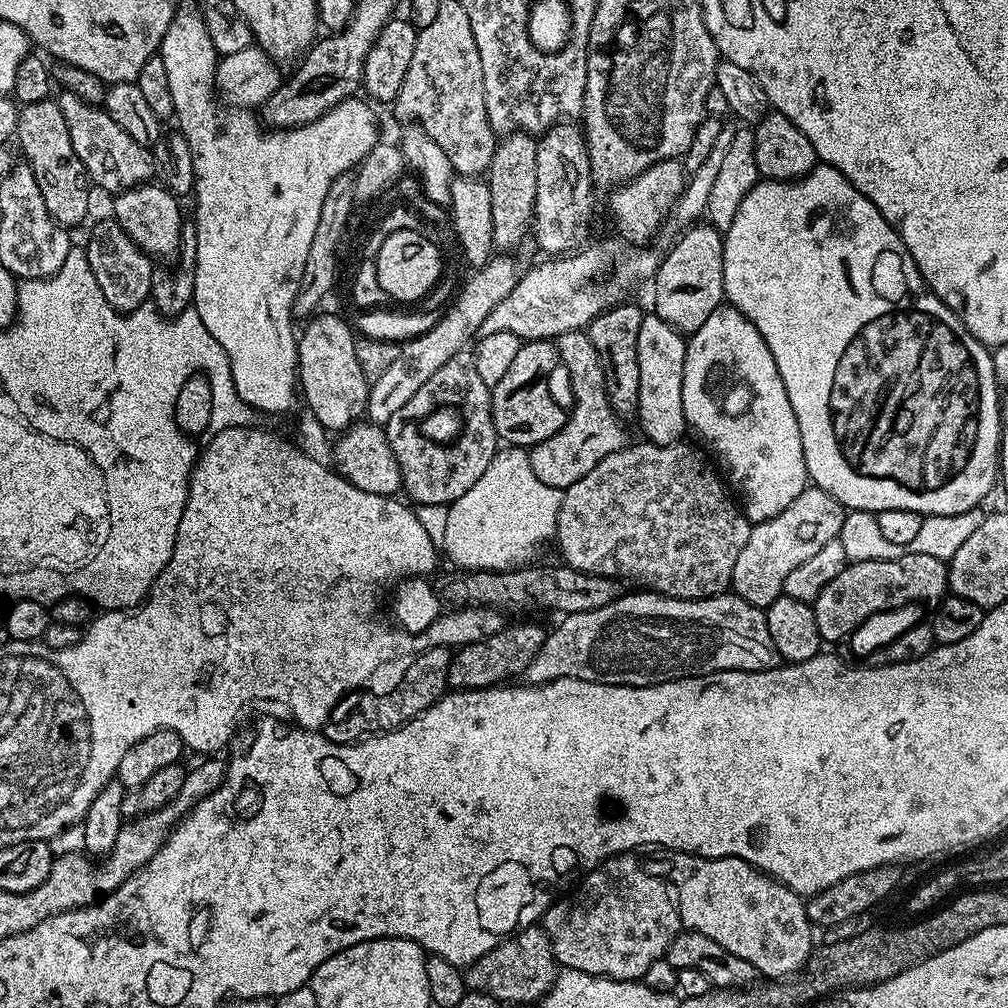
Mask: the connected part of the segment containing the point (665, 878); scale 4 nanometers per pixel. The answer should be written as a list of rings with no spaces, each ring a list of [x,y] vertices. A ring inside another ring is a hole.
[[[660,850],[655,854],[657,856],[626,852],[618,856],[611,856],[600,867],[583,877],[584,885],[582,885],[582,880],[579,886],[573,887],[567,894],[561,895],[547,908],[542,917],[542,927],[545,934],[550,938],[550,946],[556,955],[556,963],[561,969],[582,970],[591,976],[604,976],[607,980],[635,980],[640,982],[643,981],[646,970],[650,970],[650,966],[654,966],[654,962],[665,959],[670,942],[674,942],[678,933],[697,932],[698,934],[706,934],[706,938],[714,938],[714,942],[718,942],[718,946],[726,946],[726,950],[730,950],[730,954],[738,954],[738,958],[746,958],[746,962],[750,962],[750,966],[755,968],[761,977],[764,976],[769,981],[780,982],[785,978],[792,978],[803,973],[814,951],[814,943],[812,944],[814,925],[808,919],[808,909],[805,901],[798,893],[790,890],[772,876],[768,876],[765,872],[758,871],[753,864],[742,858],[731,856],[730,858],[708,860],[705,856],[691,856],[689,852],[674,852],[671,850]]]

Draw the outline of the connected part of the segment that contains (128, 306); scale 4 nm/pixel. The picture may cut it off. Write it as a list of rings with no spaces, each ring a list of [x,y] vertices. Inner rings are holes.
[[[107,219],[93,226],[84,253],[90,262],[90,270],[94,270],[98,290],[106,294],[106,302],[110,302],[116,312],[132,312],[152,295],[154,260],[132,241],[130,234],[126,234],[126,230],[122,230],[115,219]]]

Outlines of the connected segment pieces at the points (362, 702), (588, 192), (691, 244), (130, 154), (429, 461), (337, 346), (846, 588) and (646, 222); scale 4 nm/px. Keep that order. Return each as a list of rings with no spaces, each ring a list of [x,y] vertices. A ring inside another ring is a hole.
[[[426,648],[415,657],[416,661],[404,672],[404,688],[400,688],[391,696],[384,692],[379,696],[369,690],[348,692],[330,710],[330,718],[326,718],[322,734],[335,744],[355,744],[356,741],[375,736],[381,732],[391,732],[393,728],[401,728],[413,716],[424,712],[441,696],[449,691],[448,671],[452,661],[452,652],[447,648]]]
[[[561,122],[552,125],[537,139],[538,150],[538,194],[532,215],[531,233],[535,236],[536,244],[542,251],[548,252],[549,257],[556,258],[561,254],[571,253],[585,243],[584,235],[588,232],[588,223],[592,220],[592,167],[588,157],[588,144],[584,141],[584,133],[579,123]]]
[[[700,222],[687,229],[676,242],[669,252],[663,253],[660,269],[656,271],[654,277],[654,285],[656,284],[654,315],[662,318],[662,322],[670,322],[670,326],[674,326],[679,332],[691,334],[698,330],[698,326],[702,326],[702,322],[706,322],[706,318],[710,318],[710,314],[714,314],[716,308],[725,303],[724,238],[711,224]]]
[[[61,91],[58,103],[62,110],[62,118],[66,118],[66,130],[70,130],[70,146],[74,146],[74,154],[82,162],[88,172],[89,181],[109,194],[125,192],[128,188],[136,188],[139,184],[149,183],[155,177],[152,153],[145,145],[134,142],[110,114],[97,105],[88,104],[78,94]]]
[[[471,351],[454,354],[383,429],[400,467],[400,483],[403,491],[408,491],[409,501],[416,500],[417,505],[449,505],[462,498],[482,478],[498,451],[492,421],[492,389],[482,382]]]
[[[316,314],[307,321],[308,324],[298,336],[296,345],[296,363],[298,365],[298,388],[305,400],[307,411],[322,422],[329,430],[343,430],[357,423],[365,415],[370,381],[362,374],[362,366],[358,366],[358,354],[354,354],[357,337],[352,336],[352,328],[340,316],[320,316]]]
[[[907,552],[897,560],[858,560],[850,562],[818,594],[814,602],[821,641],[844,640],[855,628],[860,628],[871,616],[912,604],[915,600],[939,602],[948,592],[948,565],[934,554]]]
[[[679,159],[663,160],[650,166],[632,180],[619,185],[611,193],[612,218],[616,222],[619,239],[629,244],[647,245],[655,232],[664,227],[664,221],[672,215],[672,208],[678,197],[684,193],[686,173]]]

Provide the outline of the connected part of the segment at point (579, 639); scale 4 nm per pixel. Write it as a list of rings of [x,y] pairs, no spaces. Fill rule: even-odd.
[[[632,590],[632,593],[622,594],[610,606],[602,606],[599,610],[586,610],[585,612],[569,612],[563,617],[564,620],[553,632],[549,631],[542,642],[542,650],[530,662],[530,666],[525,670],[523,679],[530,684],[545,684],[547,680],[557,680],[558,678],[578,678],[586,682],[598,682],[599,684],[625,684],[626,686],[654,686],[655,684],[665,684],[674,682],[682,678],[691,676],[705,676],[715,672],[725,672],[726,670],[742,670],[743,672],[761,672],[767,668],[775,668],[778,664],[778,657],[774,650],[774,642],[770,638],[770,626],[766,626],[764,617],[765,609],[755,608],[750,602],[746,602],[741,596],[735,594],[721,594],[702,598],[701,600],[679,600],[673,596],[661,596],[658,592],[647,590]]]

